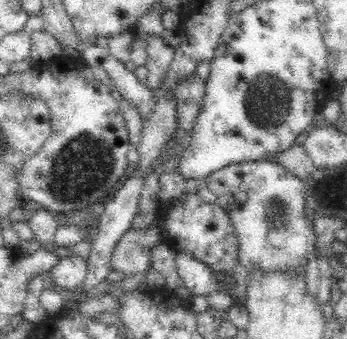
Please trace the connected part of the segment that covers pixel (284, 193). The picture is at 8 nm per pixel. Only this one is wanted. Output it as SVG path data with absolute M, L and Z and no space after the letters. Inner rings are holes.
M266 160L230 164L211 173L205 182L218 197L217 205L229 219L236 241L228 270L216 270L196 253L177 251L177 271L191 295L208 296L218 291L230 295L235 303L246 305L256 277L282 276L304 282L310 259L318 257L320 241L314 222L310 223L307 217L312 214L306 210L304 185L309 182Z

